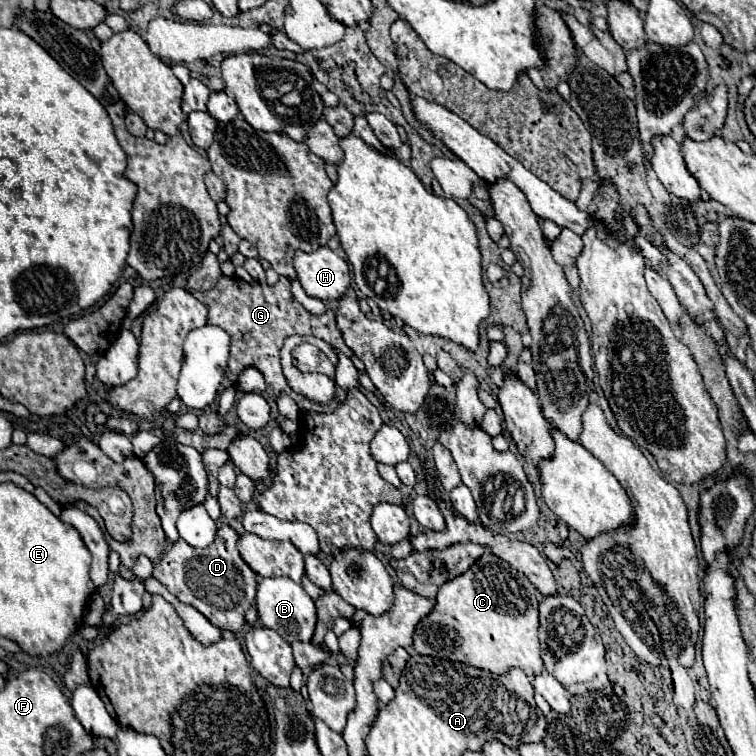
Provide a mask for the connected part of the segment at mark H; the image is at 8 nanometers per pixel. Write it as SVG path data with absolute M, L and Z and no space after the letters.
M319 247L311 253L295 251L293 265L309 297L339 299L349 289L349 265L329 247Z

